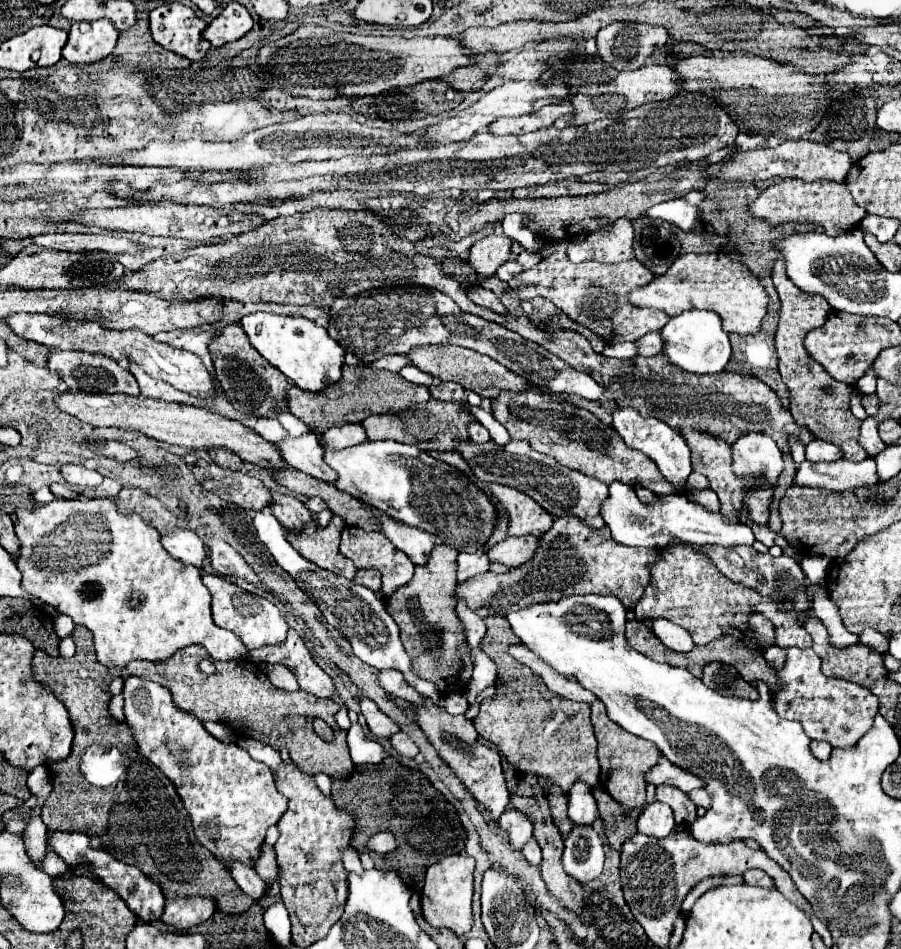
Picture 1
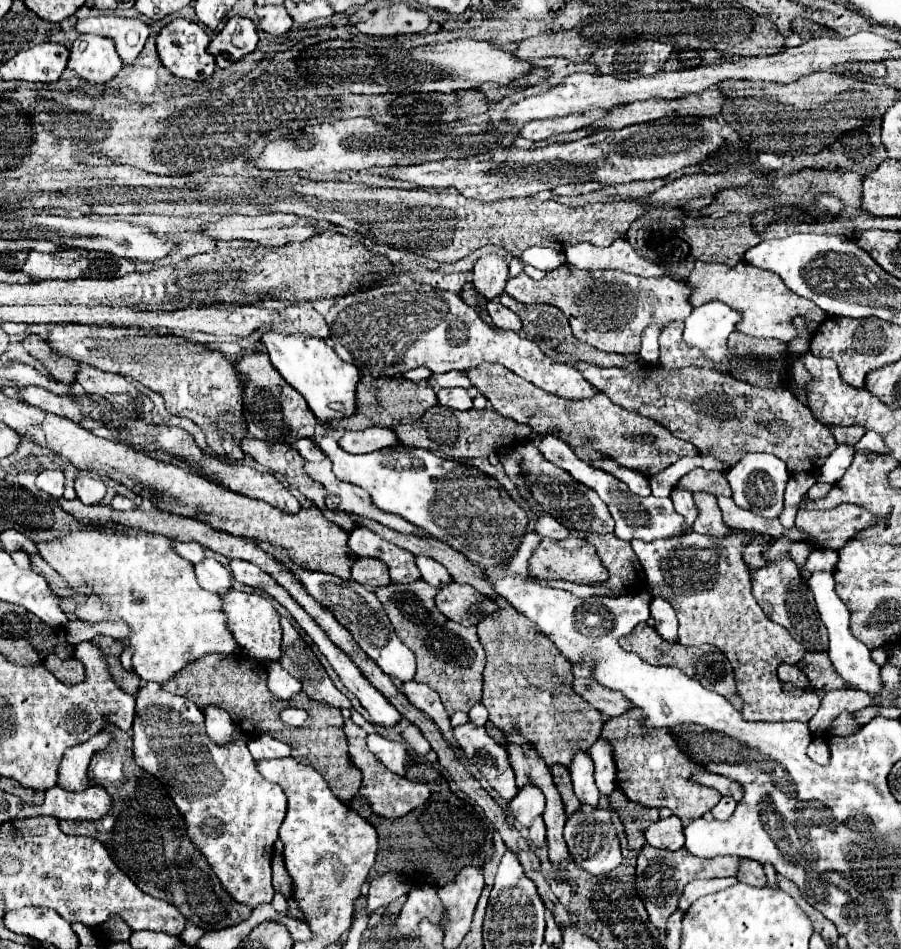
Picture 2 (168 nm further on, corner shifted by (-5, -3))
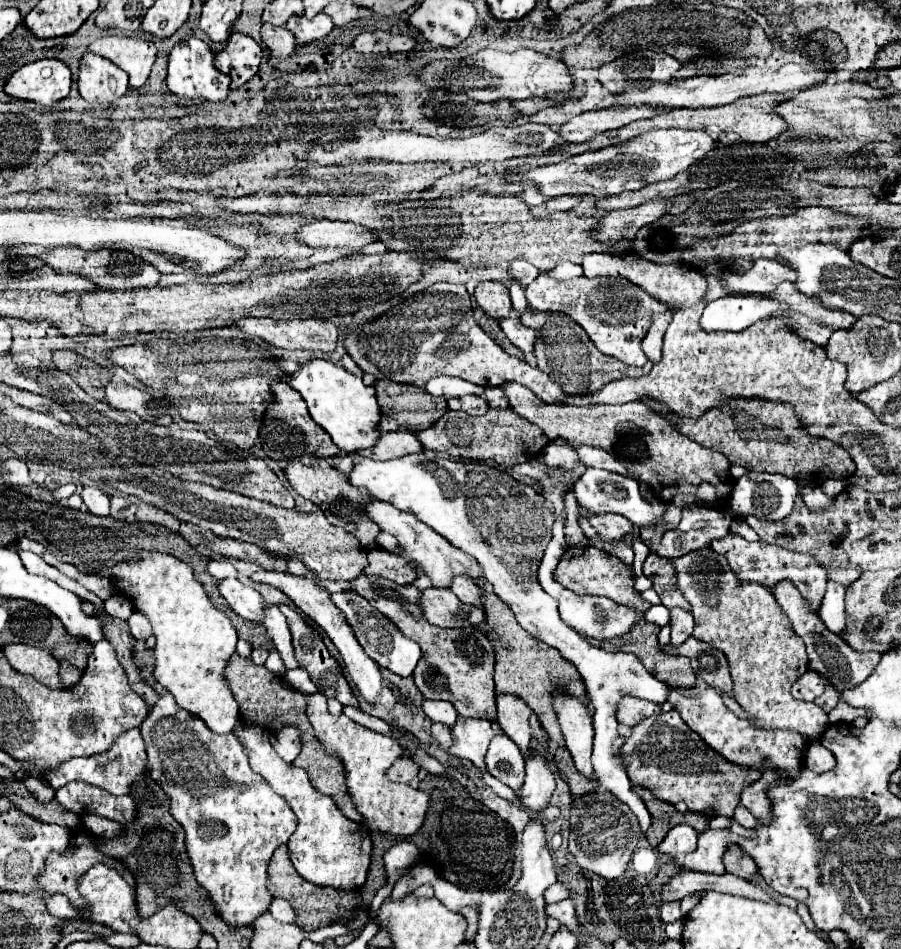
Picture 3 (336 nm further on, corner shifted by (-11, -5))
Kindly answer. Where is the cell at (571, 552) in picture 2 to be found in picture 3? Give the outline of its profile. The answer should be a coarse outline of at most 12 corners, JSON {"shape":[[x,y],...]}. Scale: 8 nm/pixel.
{"shape":[[596,547],[566,549],[556,581],[648,611],[632,569]]}

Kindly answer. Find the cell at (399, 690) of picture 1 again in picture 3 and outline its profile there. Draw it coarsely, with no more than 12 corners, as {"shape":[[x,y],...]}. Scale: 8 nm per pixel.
{"shape":[[424,701],[434,723],[454,725],[456,709],[446,701]]}

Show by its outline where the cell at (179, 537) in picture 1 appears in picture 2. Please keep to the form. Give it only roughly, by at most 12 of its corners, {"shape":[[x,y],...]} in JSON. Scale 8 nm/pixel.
{"shape":[[206,557],[194,565],[198,583],[218,595],[232,587],[230,571]]}

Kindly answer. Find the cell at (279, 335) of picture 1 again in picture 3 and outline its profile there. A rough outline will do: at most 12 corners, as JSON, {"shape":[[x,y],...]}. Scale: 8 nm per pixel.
{"shape":[[314,359],[290,375],[340,451],[374,447],[374,387]]}

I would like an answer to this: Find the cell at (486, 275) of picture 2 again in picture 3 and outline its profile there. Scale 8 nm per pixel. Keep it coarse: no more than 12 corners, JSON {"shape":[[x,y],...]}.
{"shape":[[494,281],[474,291],[478,307],[492,319],[512,311],[508,289]]}

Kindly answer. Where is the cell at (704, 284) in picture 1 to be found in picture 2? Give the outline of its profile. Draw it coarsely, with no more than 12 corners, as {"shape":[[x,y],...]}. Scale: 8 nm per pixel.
{"shape":[[696,261],[688,303],[722,301],[742,313],[736,331],[796,337],[826,313],[790,291],[774,271],[746,261]]}

